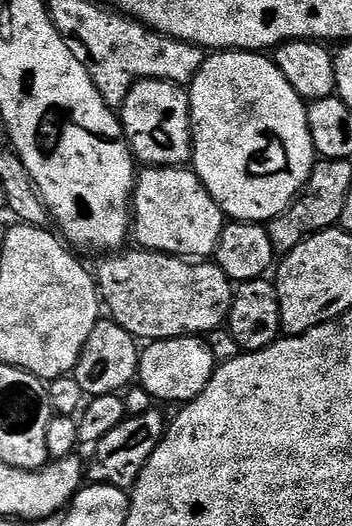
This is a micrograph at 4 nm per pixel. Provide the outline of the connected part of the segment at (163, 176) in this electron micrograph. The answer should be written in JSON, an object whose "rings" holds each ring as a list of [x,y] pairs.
{"rings":[[[146,166],[145,171],[136,176],[133,185],[133,198],[131,200],[131,235],[135,240],[137,238],[136,246],[147,251],[158,251],[164,255],[176,255],[178,257],[192,257],[194,260],[201,261],[206,257],[212,256],[216,252],[217,246],[220,243],[220,237],[227,224],[227,217],[219,209],[217,202],[211,197],[211,193],[207,193],[207,189],[201,183],[201,178],[197,176],[197,172],[185,167],[150,167]]]}

